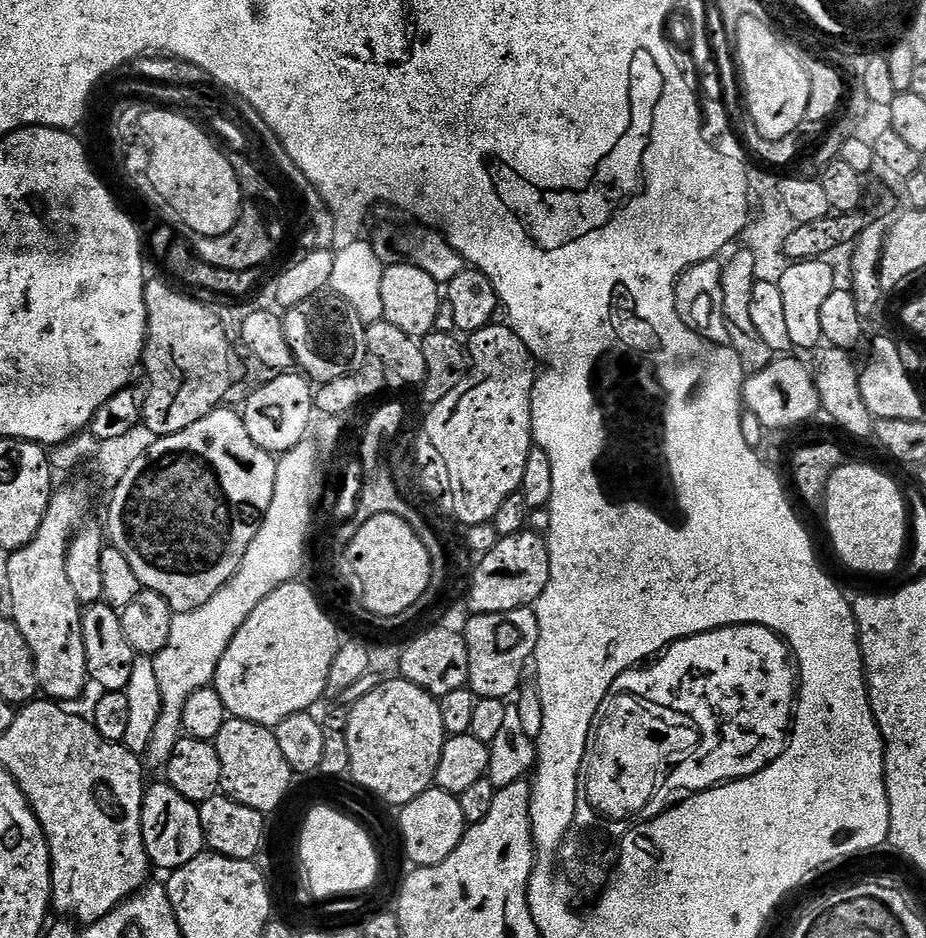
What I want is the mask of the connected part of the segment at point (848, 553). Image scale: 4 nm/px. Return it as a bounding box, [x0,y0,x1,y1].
[826,462,910,578]

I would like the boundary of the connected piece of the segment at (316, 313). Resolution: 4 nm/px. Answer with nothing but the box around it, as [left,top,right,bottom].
[283,294,368,383]

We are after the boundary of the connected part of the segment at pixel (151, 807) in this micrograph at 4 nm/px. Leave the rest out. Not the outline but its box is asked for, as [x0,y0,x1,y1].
[142,782,206,870]

